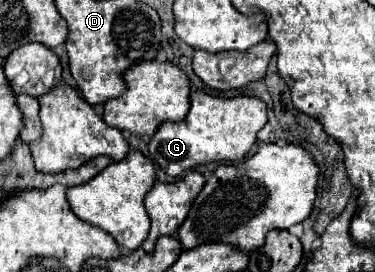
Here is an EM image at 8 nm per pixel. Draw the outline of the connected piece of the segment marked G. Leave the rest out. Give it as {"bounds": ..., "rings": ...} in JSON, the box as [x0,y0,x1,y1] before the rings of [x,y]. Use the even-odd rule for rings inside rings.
{"bounds":[149,92,267,176],"rings":[[[191,92],[191,110],[181,122],[161,124],[149,142],[151,158],[169,176],[181,176],[197,164],[243,160],[257,142],[257,132],[267,124],[267,104],[255,96],[211,96],[207,92]]]}

